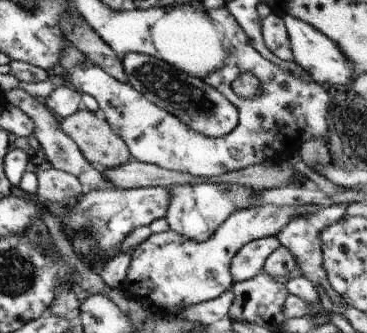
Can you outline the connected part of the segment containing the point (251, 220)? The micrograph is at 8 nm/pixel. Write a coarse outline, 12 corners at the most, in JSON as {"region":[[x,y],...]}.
{"region":[[311,206],[233,211],[206,241],[151,232],[131,251],[148,273],[125,291],[166,313],[199,304],[234,283],[230,258],[275,236]]}

